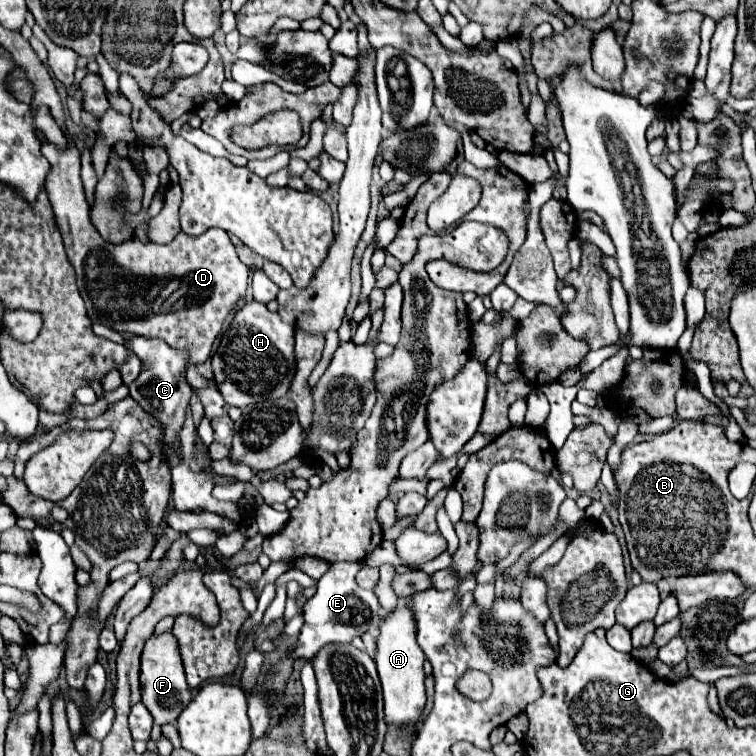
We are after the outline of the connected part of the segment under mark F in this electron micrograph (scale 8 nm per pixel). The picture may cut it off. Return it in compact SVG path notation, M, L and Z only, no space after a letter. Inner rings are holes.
M170 631L146 639L142 651L140 691L142 691L142 703L152 713L156 725L174 723L178 715L186 709L186 705L192 701L192 693L186 683L186 675L182 667L182 657L178 655L178 641L174 639L174 635L170 635Z

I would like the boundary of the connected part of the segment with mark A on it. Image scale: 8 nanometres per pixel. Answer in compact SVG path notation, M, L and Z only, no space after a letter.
M400 601L394 611L386 611L382 615L380 623L380 635L376 637L376 667L382 683L384 693L384 713L386 723L396 725L414 725L424 709L426 703L426 691L424 691L424 651L418 647L416 641L416 625L414 625L414 613L408 607L408 601Z

